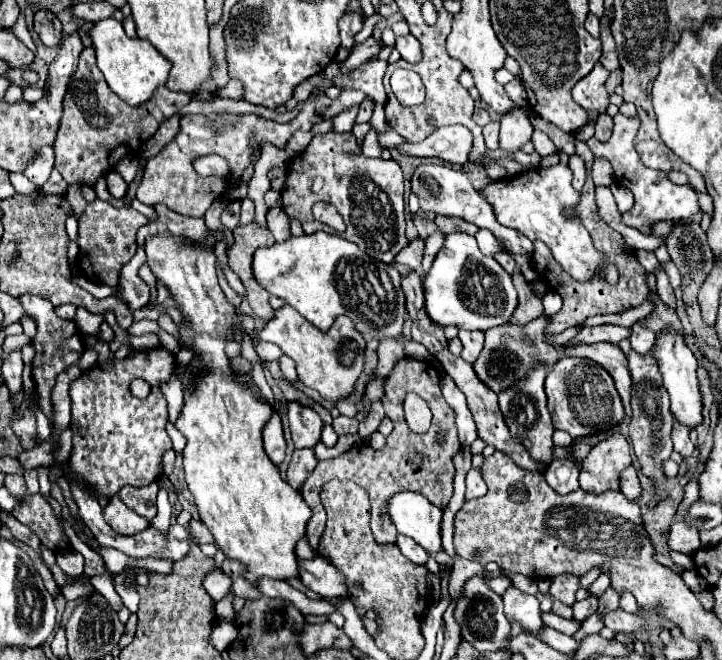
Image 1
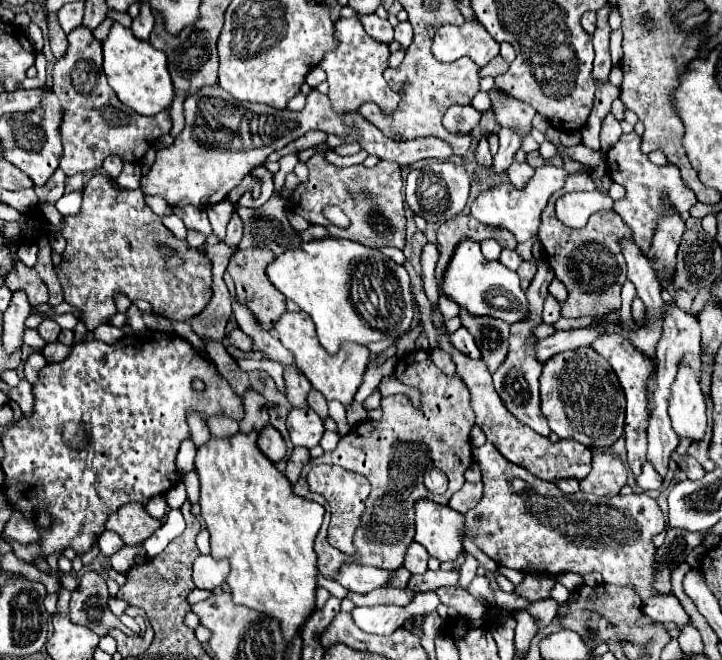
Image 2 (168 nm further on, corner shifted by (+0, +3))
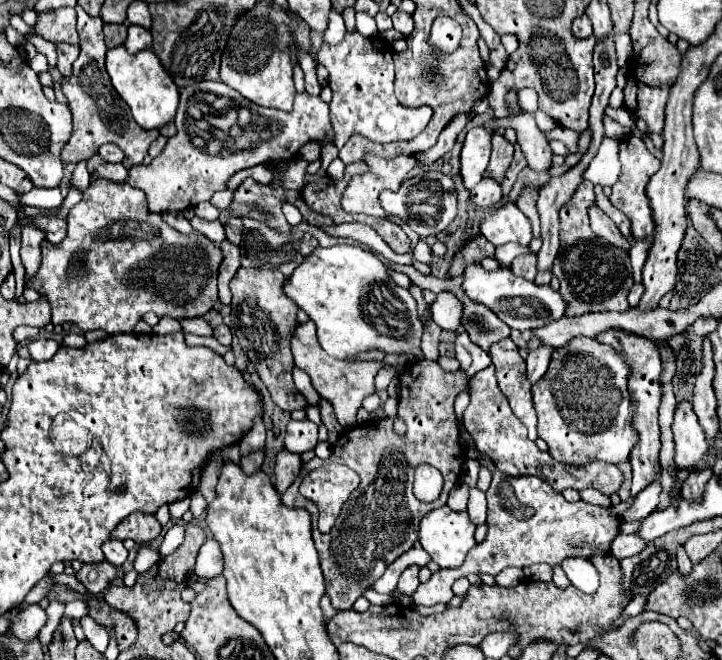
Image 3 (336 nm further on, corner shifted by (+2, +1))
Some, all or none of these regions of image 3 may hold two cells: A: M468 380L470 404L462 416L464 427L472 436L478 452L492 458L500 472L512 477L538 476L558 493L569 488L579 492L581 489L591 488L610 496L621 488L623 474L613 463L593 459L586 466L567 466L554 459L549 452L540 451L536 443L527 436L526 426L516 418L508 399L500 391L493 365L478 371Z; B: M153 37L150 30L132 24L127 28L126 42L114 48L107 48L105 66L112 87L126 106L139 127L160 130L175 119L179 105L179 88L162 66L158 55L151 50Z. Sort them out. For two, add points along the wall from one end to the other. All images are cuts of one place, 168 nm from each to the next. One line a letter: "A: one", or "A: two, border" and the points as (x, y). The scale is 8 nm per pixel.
A: one
B: two, border (124, 44), (131, 52), (144, 48), (150, 49)

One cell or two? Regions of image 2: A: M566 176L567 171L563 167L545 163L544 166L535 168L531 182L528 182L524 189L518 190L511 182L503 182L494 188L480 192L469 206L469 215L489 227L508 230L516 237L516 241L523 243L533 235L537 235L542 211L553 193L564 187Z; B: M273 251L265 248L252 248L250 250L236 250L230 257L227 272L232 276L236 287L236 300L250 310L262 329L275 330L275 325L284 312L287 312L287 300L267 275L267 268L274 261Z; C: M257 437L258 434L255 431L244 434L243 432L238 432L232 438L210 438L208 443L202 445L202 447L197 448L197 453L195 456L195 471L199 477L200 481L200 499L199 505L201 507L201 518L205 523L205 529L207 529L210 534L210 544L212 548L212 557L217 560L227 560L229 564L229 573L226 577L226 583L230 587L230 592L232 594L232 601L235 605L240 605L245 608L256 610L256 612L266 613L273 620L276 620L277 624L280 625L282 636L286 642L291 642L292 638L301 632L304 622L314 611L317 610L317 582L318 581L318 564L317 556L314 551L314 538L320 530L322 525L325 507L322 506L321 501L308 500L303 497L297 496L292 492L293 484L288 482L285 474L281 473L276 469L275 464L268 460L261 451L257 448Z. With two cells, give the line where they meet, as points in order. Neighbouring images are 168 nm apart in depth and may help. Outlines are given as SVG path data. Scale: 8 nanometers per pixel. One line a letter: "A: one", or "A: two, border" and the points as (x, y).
A: one
B: one
C: one

